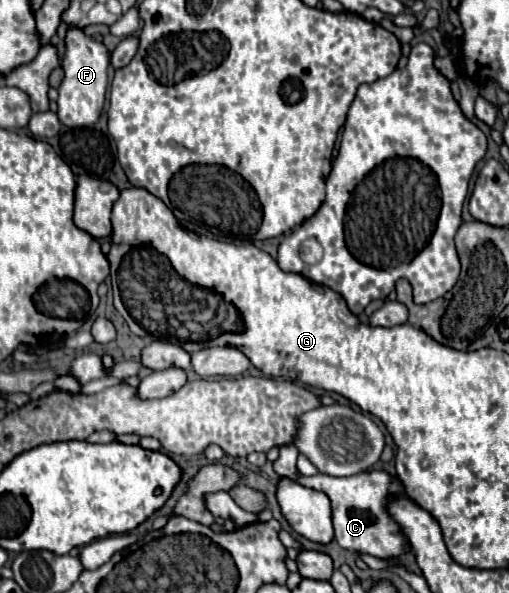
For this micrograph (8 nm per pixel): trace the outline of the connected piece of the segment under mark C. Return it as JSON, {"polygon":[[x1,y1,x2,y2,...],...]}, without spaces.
{"polygon":[[283,447,279,459,273,463,273,469,277,475,293,479,297,483,303,483,311,489,321,491,331,499,331,509,333,509,333,527,335,527,335,539,343,549,351,549,357,553,367,553,379,559,389,559,397,557,405,551,407,541,403,533,399,531,399,525,387,515,385,503,393,495,399,495,399,487,395,481,383,473,383,471,371,471,371,473,359,473,351,477,331,477,317,473,315,477,303,477,299,475,295,467,297,459,297,449,295,447]]}

